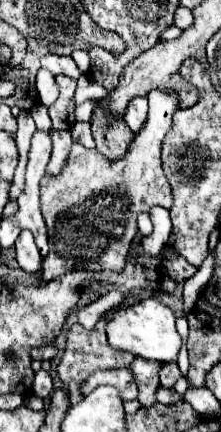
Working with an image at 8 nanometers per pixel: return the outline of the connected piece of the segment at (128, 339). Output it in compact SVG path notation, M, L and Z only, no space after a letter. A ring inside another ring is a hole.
M155 297L143 299L123 311L115 311L107 323L107 337L115 349L123 349L137 357L161 363L175 363L183 345L183 339L175 329L175 313Z

